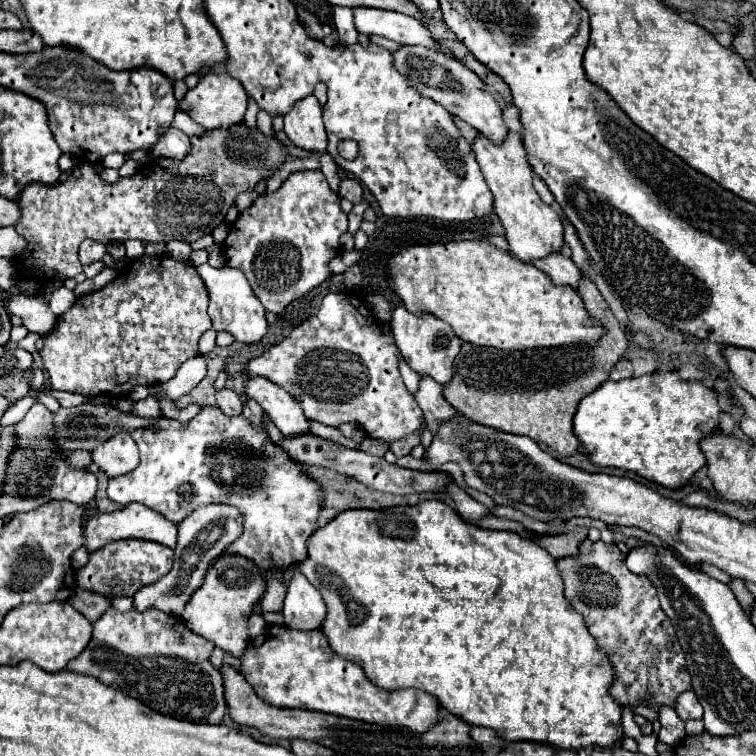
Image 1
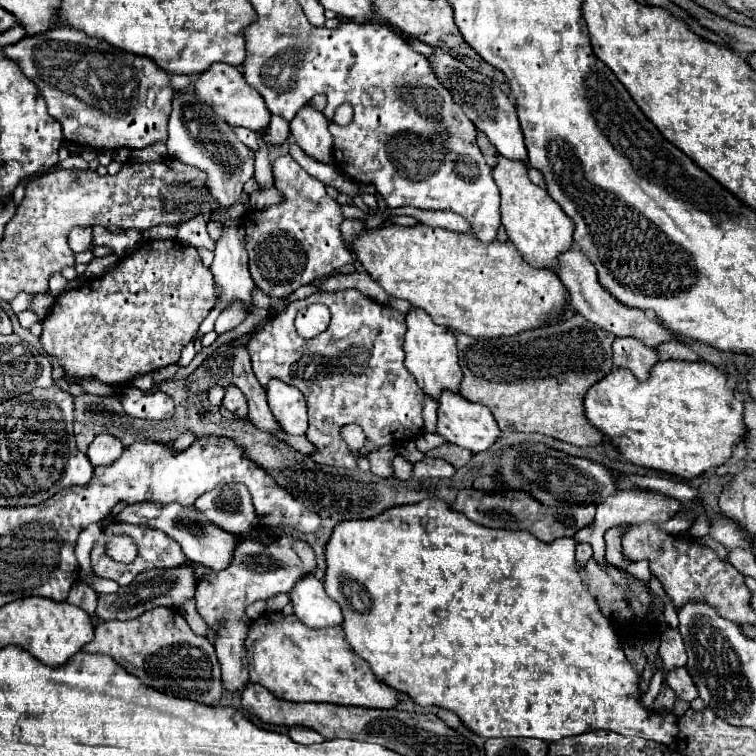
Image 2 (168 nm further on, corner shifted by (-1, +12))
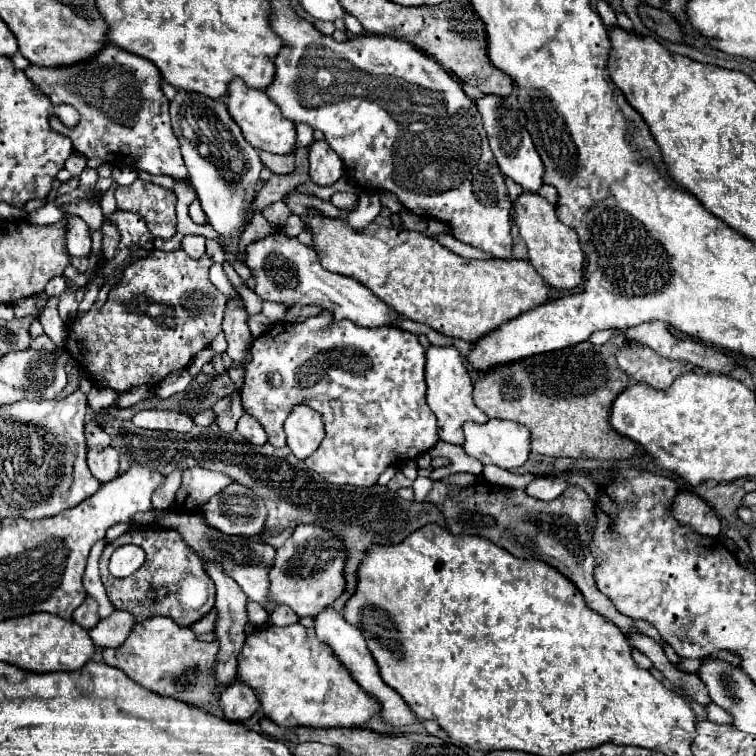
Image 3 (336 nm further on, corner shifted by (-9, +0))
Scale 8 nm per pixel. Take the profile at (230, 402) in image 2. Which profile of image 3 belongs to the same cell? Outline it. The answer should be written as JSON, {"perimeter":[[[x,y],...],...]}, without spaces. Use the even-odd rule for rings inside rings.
{"perimeter":[[[244,414],[238,422],[238,432],[250,442],[250,444],[256,444],[256,446],[262,446],[266,444],[268,436],[262,428],[262,424],[258,424],[258,420],[254,420],[250,414]]]}

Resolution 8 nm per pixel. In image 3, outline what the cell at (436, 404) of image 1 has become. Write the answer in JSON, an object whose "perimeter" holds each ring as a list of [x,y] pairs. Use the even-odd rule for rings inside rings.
{"perimeter":[[[488,420],[486,424],[464,424],[464,450],[466,454],[474,456],[482,464],[496,464],[504,470],[514,470],[520,468],[532,448],[530,448],[530,430],[524,424],[512,422],[512,420]]]}

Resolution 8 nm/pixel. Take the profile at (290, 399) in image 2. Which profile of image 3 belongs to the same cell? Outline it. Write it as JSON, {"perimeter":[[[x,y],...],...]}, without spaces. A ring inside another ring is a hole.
{"perimeter":[[[298,406],[284,422],[288,446],[298,460],[306,460],[324,440],[324,424],[310,406]]]}

